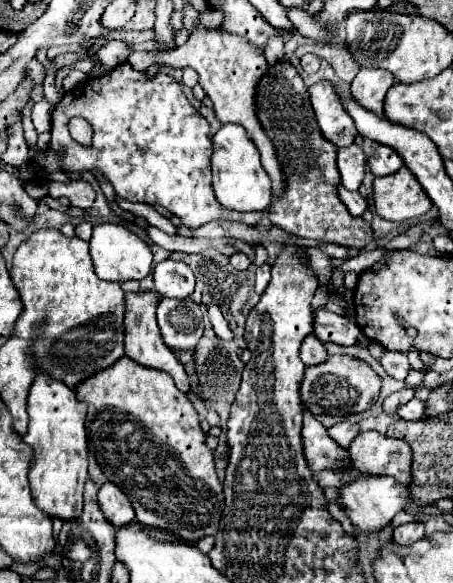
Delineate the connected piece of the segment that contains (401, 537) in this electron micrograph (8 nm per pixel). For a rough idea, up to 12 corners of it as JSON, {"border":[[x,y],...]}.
{"border":[[402,524],[394,530],[400,546],[410,546],[422,540],[424,524]]}

